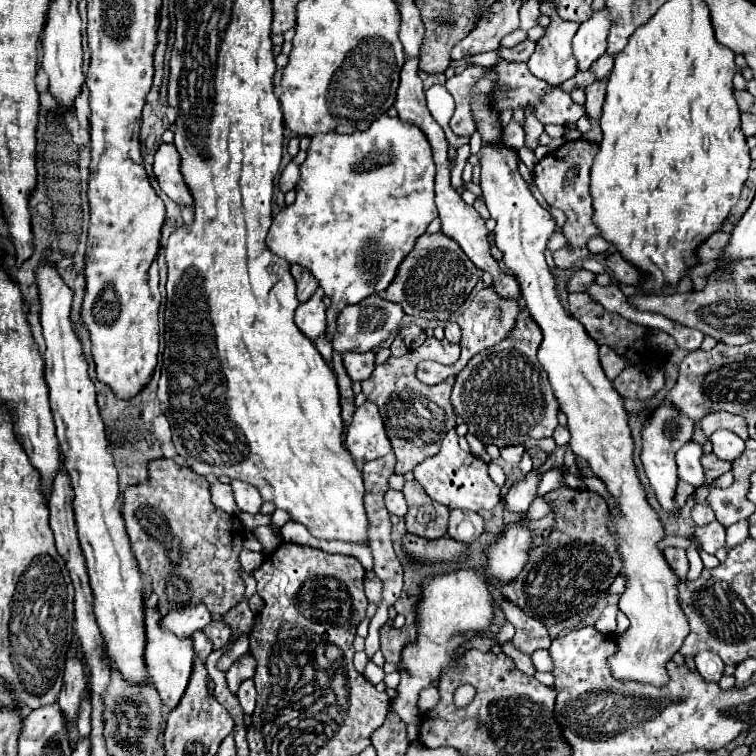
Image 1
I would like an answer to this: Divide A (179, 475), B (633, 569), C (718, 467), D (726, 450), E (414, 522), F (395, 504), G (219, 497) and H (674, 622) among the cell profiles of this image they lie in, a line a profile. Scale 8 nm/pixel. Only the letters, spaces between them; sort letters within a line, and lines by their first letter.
A
B H
C
D
E
F
G

